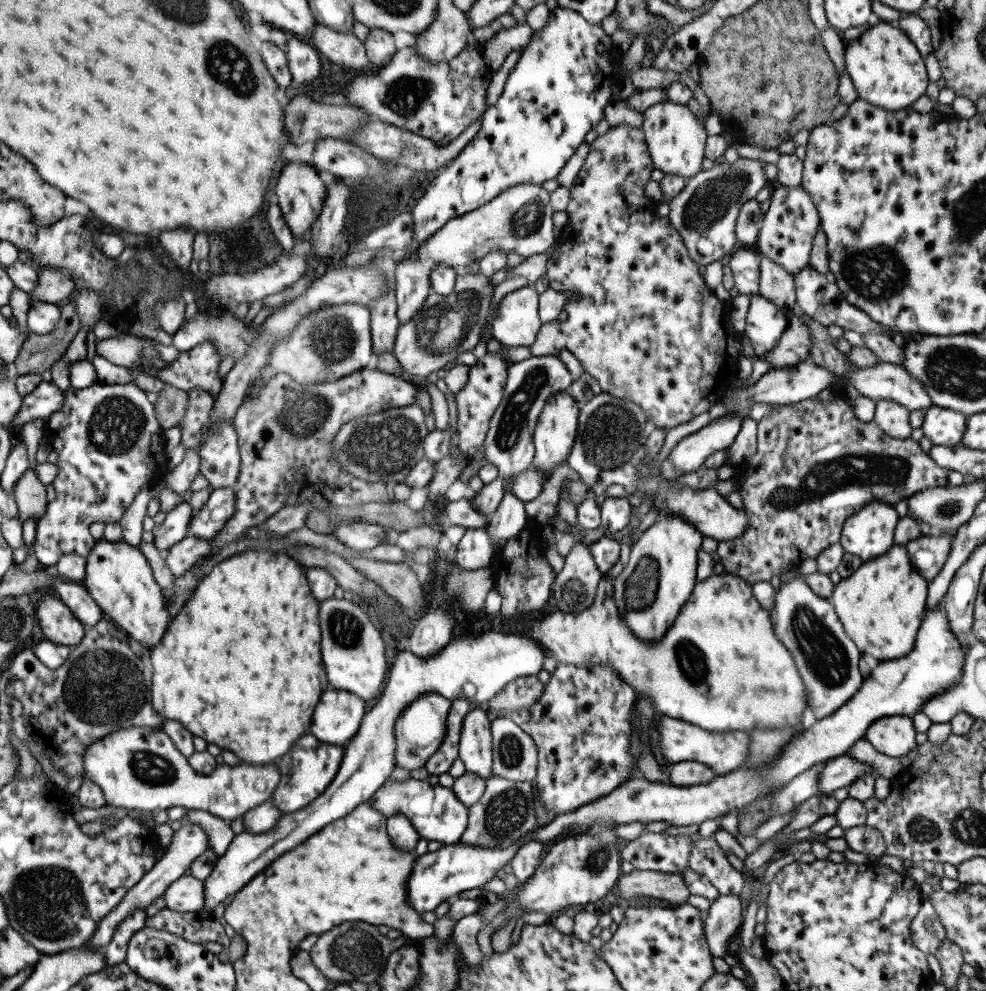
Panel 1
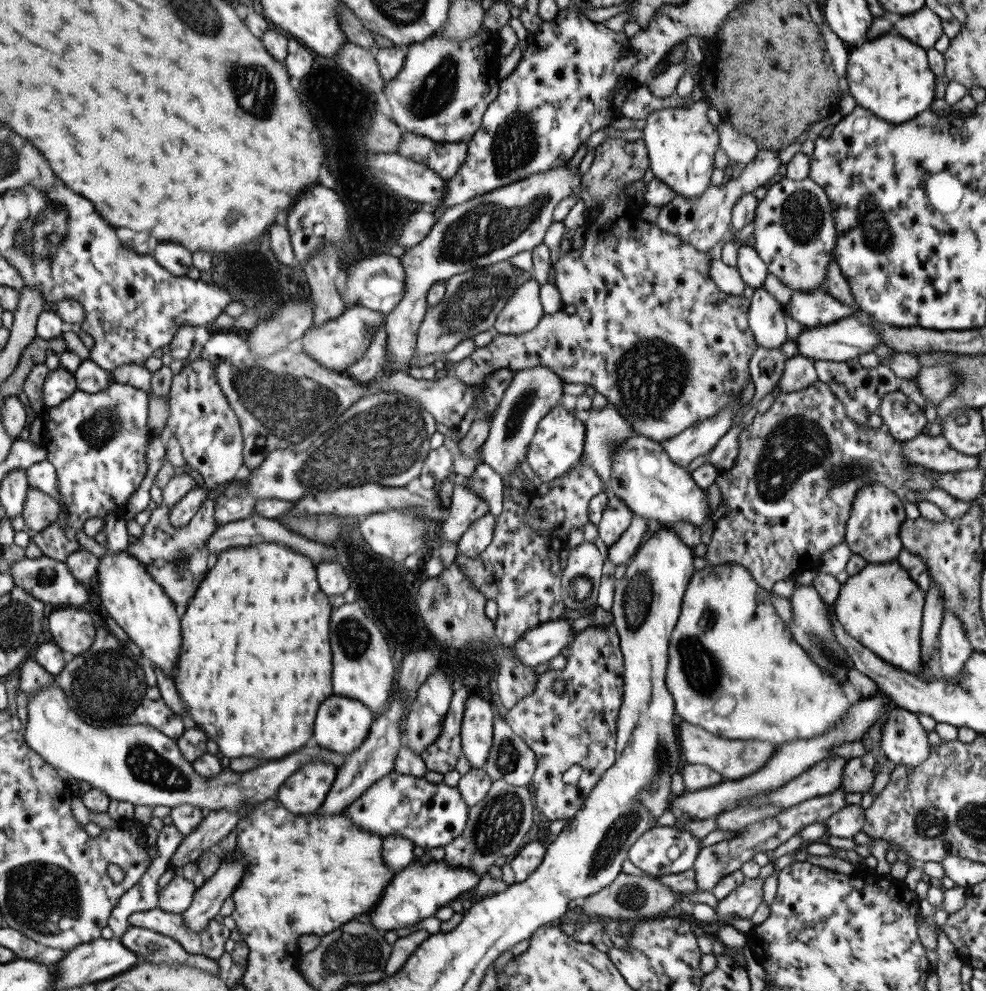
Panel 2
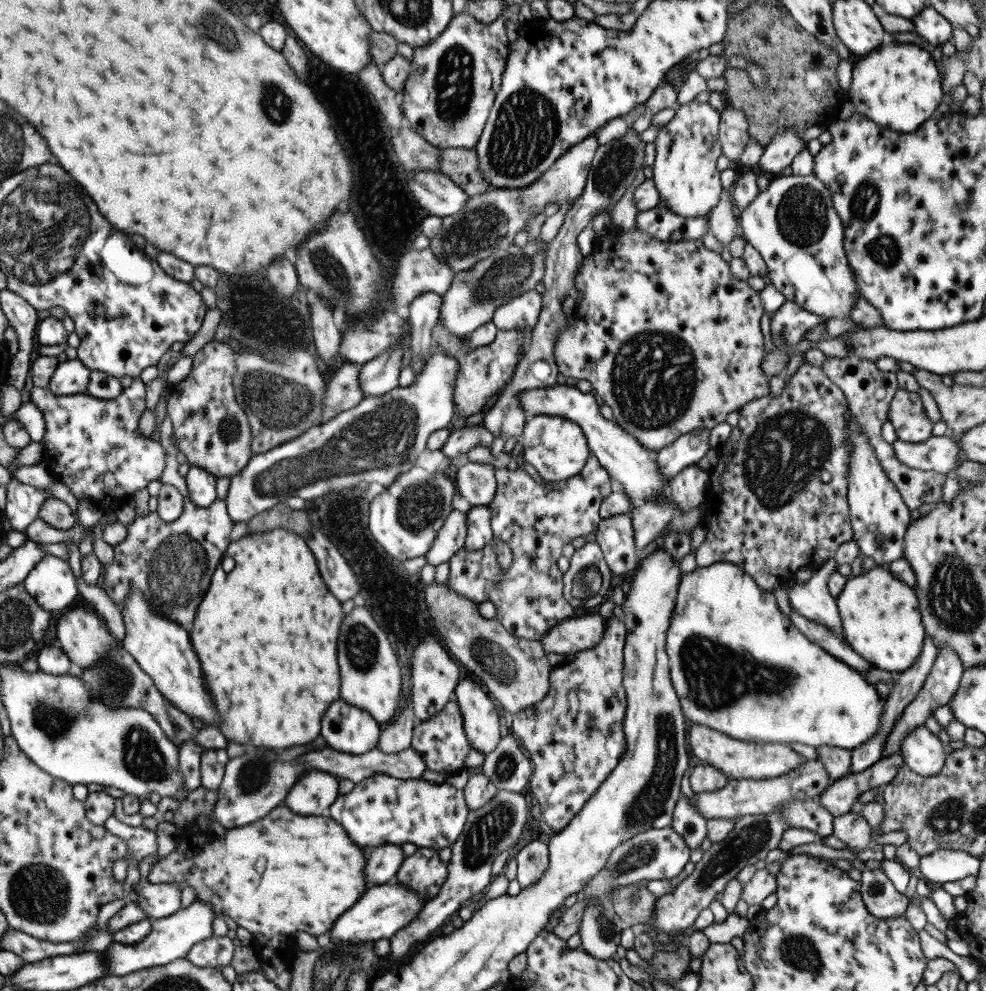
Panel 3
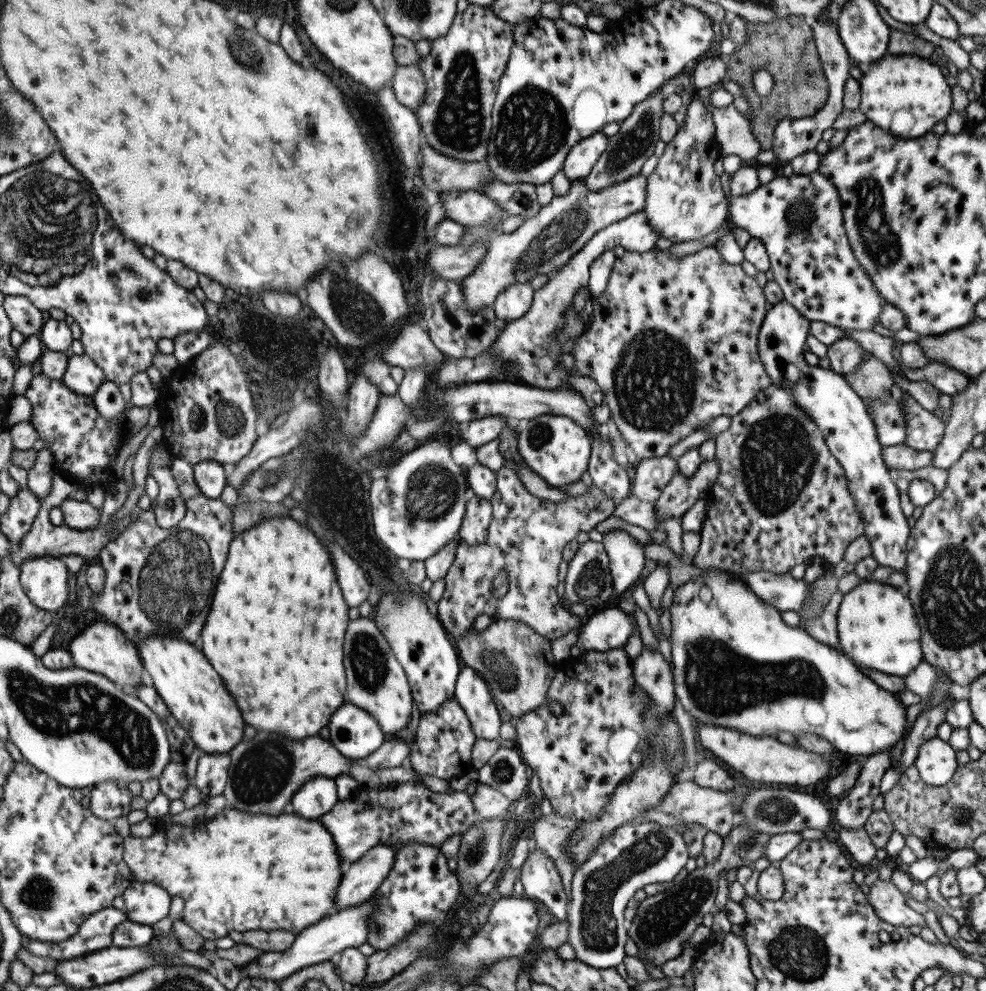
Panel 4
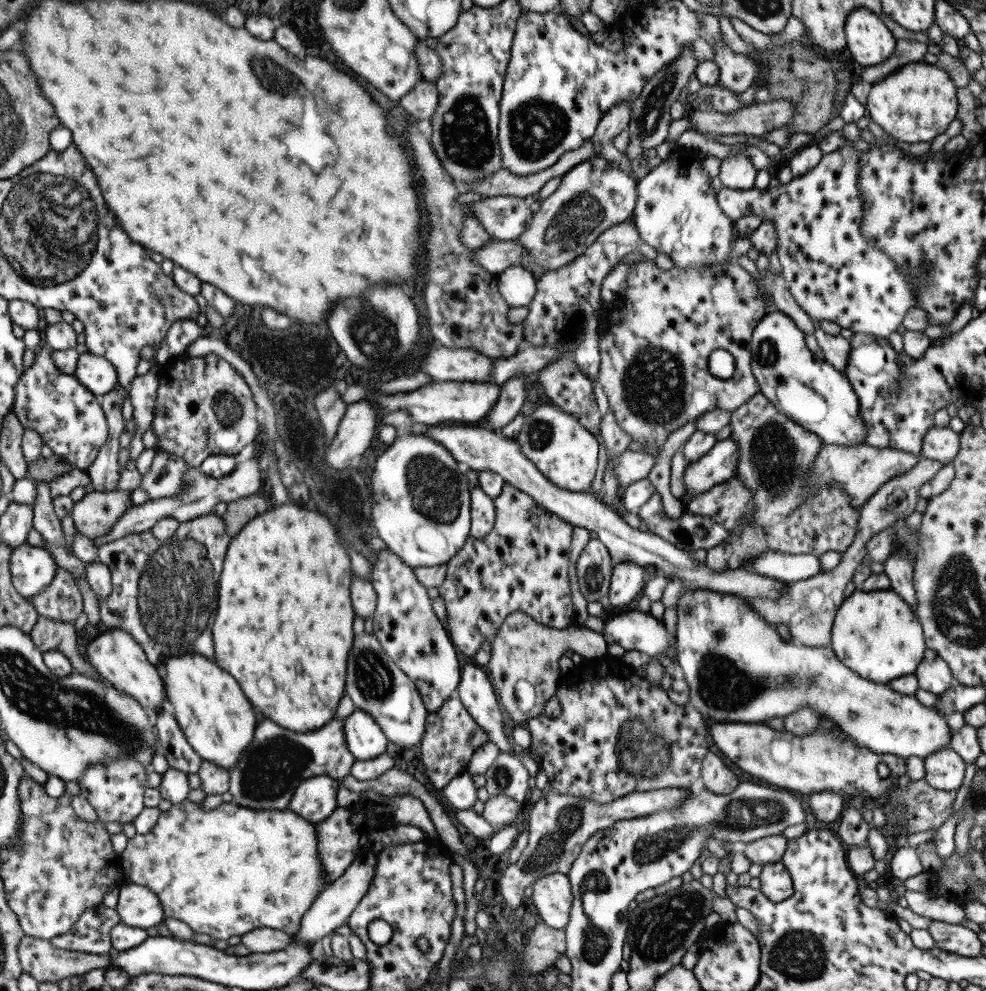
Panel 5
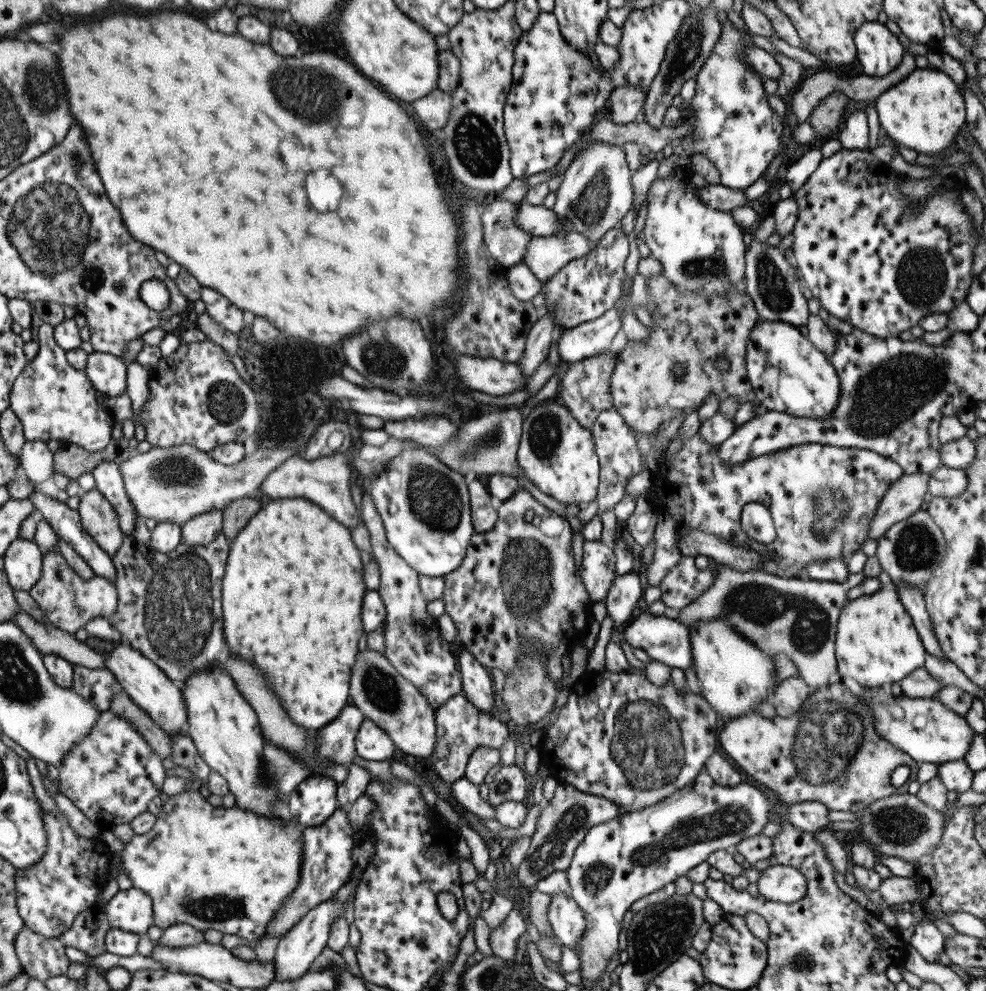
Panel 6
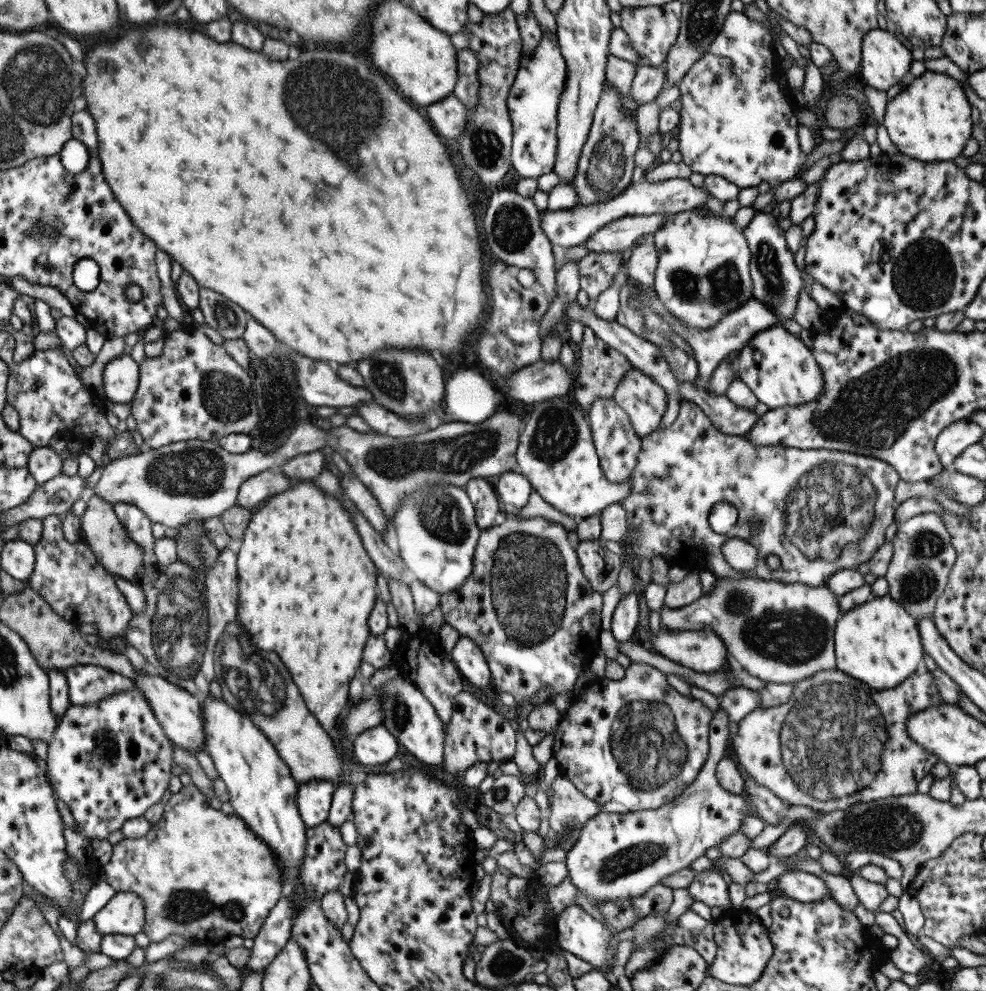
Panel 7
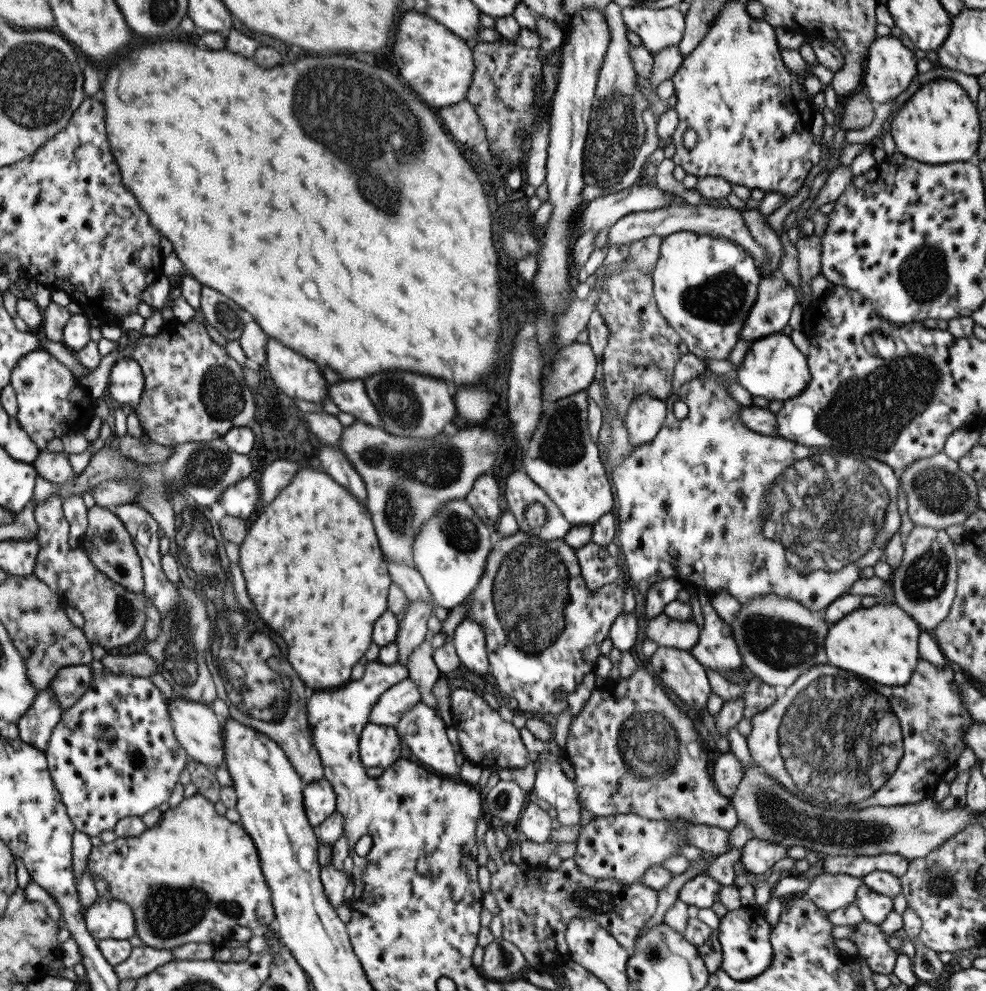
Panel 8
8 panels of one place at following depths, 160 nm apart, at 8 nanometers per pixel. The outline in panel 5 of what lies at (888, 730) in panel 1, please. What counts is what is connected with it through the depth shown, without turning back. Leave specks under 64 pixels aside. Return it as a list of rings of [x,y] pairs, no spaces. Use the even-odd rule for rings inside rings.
[[[950,747],[940,748],[923,759],[925,774],[922,779],[931,788],[955,791],[963,780],[965,765],[963,759]]]

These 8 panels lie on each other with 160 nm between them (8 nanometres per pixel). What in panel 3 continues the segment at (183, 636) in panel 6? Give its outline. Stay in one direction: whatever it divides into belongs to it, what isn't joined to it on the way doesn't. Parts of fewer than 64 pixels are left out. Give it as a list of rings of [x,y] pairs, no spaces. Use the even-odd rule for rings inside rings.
[[[165,413],[159,428],[158,443],[165,453],[165,466],[159,481],[173,485],[183,496],[181,514],[166,523],[156,511],[143,517],[136,516],[127,525],[126,538],[113,546],[113,560],[104,567],[99,586],[108,598],[121,610],[129,592],[139,590],[143,600],[147,600],[157,612],[180,624],[187,632],[191,630],[191,620],[198,609],[199,600],[207,592],[211,576],[229,546],[229,534],[234,522],[229,518],[224,500],[215,498],[208,507],[197,506],[188,499],[183,477],[178,476],[179,462],[175,459],[178,448],[172,424]]]

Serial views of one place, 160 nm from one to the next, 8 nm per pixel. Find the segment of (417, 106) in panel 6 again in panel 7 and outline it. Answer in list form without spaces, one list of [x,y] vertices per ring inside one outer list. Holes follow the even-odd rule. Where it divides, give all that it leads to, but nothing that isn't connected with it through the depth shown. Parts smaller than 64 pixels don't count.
[[[452,94],[434,103],[425,107],[427,120],[439,137],[457,140],[466,123],[466,108]]]

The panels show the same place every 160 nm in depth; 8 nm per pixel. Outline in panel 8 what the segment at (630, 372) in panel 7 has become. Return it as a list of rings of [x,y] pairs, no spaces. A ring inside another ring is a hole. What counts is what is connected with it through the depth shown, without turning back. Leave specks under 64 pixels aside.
[[[647,393],[638,394],[627,405],[623,420],[631,446],[650,443],[662,426],[665,415],[664,401]]]

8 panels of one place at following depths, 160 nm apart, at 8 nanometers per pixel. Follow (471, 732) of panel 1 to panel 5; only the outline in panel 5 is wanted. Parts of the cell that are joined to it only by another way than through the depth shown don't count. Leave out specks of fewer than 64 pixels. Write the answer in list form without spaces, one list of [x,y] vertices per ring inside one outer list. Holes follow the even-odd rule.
[[[475,664],[463,666],[455,693],[458,695],[461,704],[467,709],[469,716],[475,721],[475,724],[482,728],[482,731],[487,735],[488,741],[495,743],[499,751],[512,752],[511,746],[507,744],[507,739],[503,734],[501,712],[499,711],[497,698],[495,698],[496,692],[484,668]]]

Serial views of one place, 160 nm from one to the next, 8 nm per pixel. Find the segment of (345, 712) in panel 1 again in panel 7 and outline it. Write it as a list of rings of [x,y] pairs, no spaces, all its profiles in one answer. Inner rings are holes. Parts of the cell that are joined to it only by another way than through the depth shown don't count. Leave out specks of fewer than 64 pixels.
[[[383,725],[365,729],[351,740],[352,754],[362,765],[384,764],[395,757],[397,741]]]

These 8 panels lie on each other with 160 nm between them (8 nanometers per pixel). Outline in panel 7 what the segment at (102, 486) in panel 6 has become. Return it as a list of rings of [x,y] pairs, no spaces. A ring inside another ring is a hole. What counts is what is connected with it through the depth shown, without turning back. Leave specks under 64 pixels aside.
[[[116,502],[112,504],[117,520],[125,530],[127,537],[141,547],[144,561],[152,560],[155,539],[151,535],[151,521],[136,506]]]

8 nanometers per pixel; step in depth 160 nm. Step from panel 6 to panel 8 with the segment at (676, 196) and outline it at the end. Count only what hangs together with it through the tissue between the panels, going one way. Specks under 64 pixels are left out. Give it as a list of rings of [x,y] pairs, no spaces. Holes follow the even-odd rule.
[[[674,232],[661,238],[652,275],[652,295],[663,319],[697,358],[725,360],[754,303],[759,281],[750,252],[725,237]]]

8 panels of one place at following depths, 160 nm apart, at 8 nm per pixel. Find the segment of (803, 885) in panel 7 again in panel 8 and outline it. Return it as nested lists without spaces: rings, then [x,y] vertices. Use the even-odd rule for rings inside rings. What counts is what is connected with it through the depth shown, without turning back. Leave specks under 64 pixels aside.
[[[818,871],[803,891],[803,897],[809,899],[821,911],[831,912],[854,902],[855,891],[861,883],[861,879],[851,875]]]

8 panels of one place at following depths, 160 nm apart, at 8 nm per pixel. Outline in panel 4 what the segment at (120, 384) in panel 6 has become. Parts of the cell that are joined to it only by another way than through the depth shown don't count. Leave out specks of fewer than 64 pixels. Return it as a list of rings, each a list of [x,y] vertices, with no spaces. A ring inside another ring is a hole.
[[[82,352],[68,358],[60,381],[75,394],[92,396],[103,379],[103,371]]]

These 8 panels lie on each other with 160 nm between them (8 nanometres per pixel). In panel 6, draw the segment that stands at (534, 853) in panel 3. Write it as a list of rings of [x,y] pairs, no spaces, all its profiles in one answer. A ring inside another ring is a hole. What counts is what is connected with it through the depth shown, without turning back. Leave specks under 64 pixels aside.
[[[553,893],[547,905],[546,915],[554,938],[566,947],[576,947],[581,941],[586,924],[580,906],[577,906],[572,897]]]

